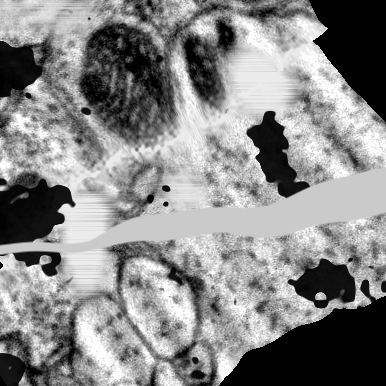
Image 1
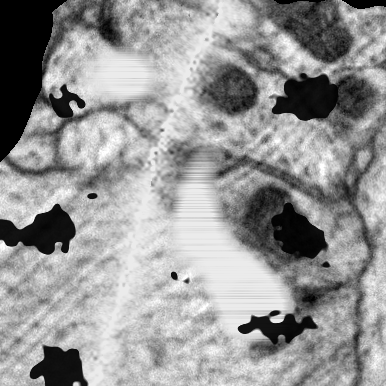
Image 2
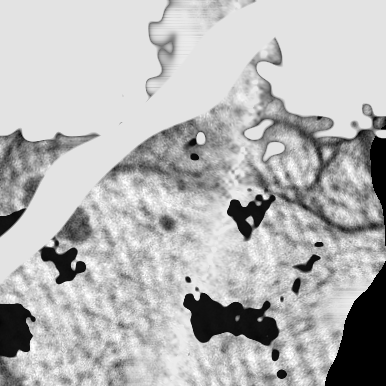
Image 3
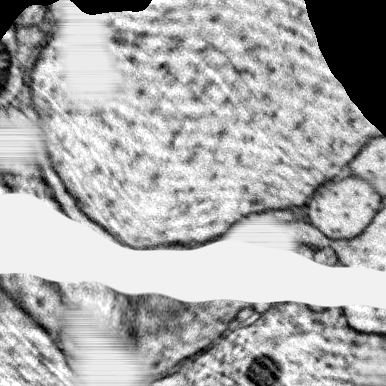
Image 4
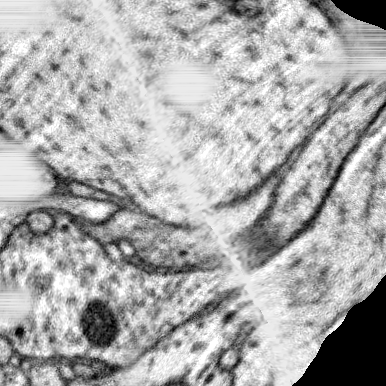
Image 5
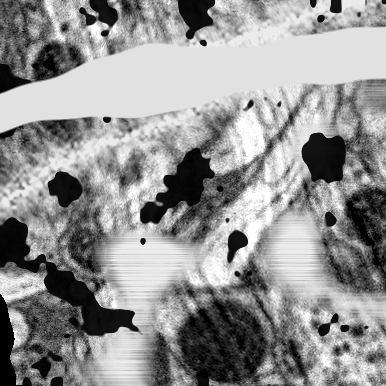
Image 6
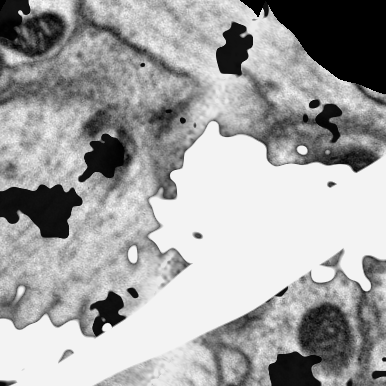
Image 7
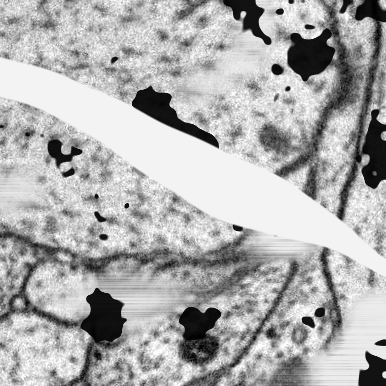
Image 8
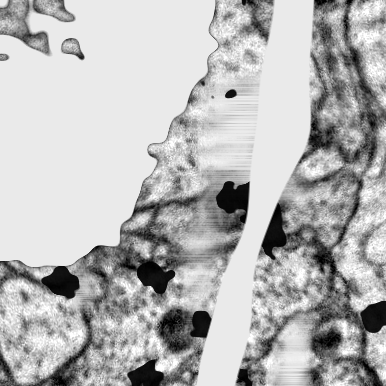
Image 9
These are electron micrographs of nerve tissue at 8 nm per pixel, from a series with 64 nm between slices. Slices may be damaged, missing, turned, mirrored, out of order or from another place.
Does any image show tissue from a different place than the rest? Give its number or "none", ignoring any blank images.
6

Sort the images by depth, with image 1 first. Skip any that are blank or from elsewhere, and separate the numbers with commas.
1, 7, 2, 9, 4, 5, 8, 3

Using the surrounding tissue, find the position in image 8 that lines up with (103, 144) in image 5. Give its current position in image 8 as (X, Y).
(111, 201)

